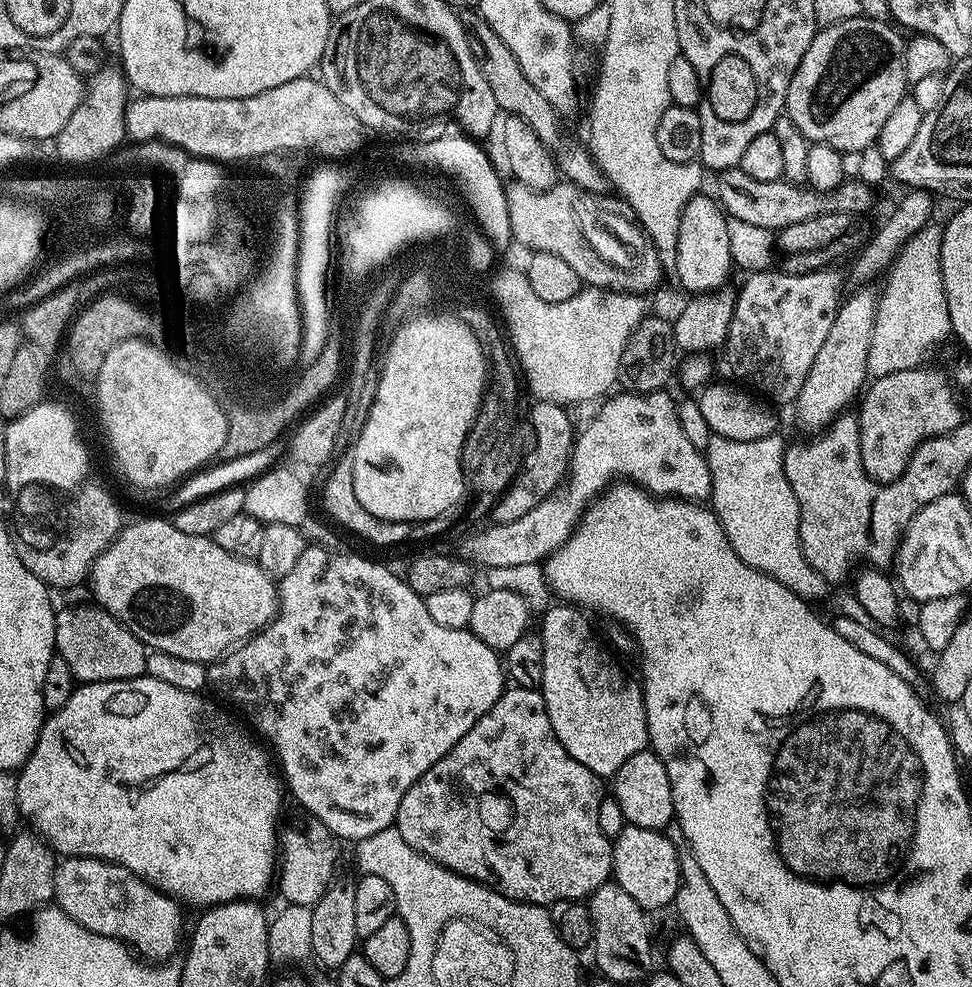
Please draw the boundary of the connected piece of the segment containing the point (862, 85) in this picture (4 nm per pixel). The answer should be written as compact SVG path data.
M861 14L848 21L821 27L814 42L810 42L810 50L806 50L798 70L790 78L790 90L786 94L784 106L794 126L798 126L798 130L802 130L811 143L828 144L831 148L837 148L841 154L862 152L879 141L882 126L886 126L886 118L890 118L890 114L894 114L896 107L906 99L910 88L904 57L906 40L885 20L871 20L868 14Z

